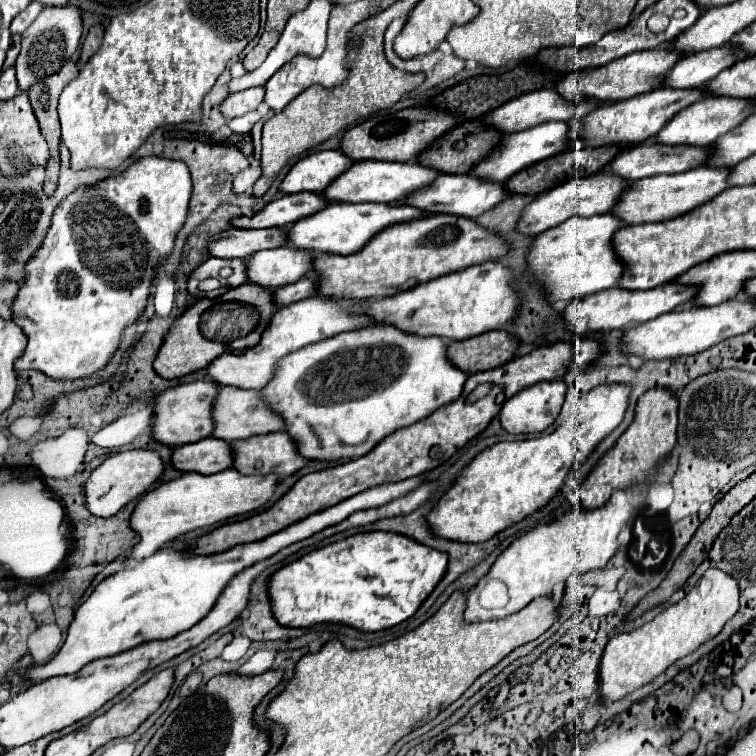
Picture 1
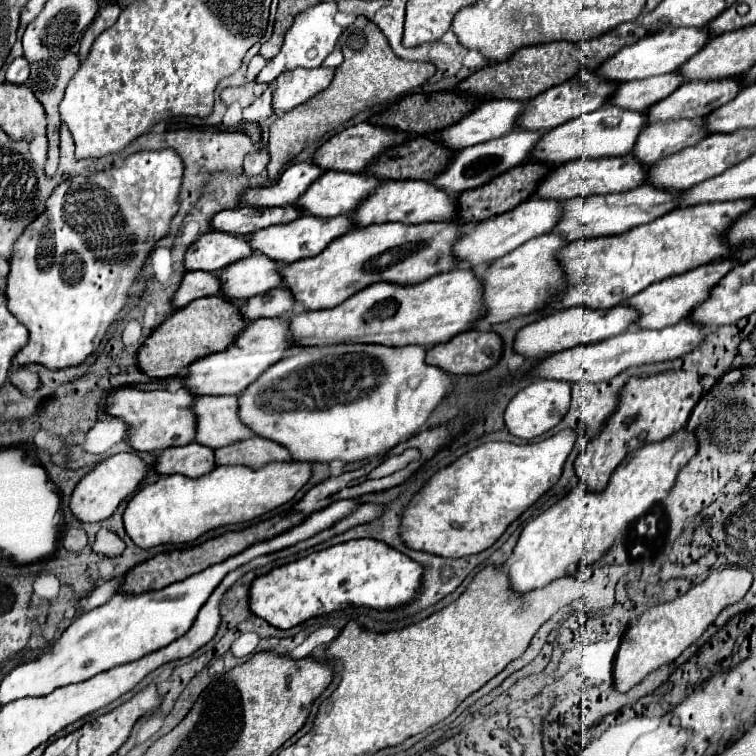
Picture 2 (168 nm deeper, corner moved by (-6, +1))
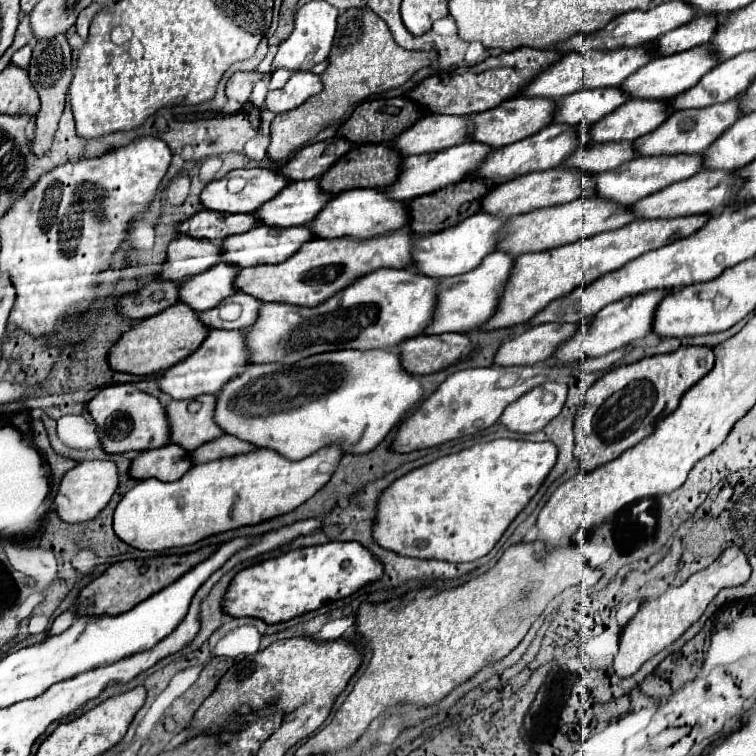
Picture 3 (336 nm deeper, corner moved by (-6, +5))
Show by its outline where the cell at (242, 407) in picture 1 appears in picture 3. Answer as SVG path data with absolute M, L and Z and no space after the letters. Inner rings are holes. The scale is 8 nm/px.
M199 395L193 401L185 399L185 401L171 401L165 405L167 421L171 423L169 443L175 443L189 453L199 445L223 435L219 425L213 421L215 395ZM193 401L199 405L197 411L191 409Z

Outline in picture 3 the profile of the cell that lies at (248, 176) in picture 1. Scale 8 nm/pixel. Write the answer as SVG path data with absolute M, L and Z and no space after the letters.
M257 135L255 139L251 139L251 141L245 145L245 155L247 155L249 159L261 161L261 159L265 159L265 155L267 155L267 147L269 147L269 135Z

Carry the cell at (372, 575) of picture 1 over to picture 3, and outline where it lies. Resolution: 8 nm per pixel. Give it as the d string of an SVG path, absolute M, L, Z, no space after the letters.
M325 543L293 549L239 571L227 589L223 611L231 617L255 617L265 623L281 623L319 609L327 599L337 601L349 597L381 575L383 565L359 543Z

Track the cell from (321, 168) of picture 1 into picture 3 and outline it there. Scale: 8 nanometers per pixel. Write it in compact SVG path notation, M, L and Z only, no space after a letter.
M235 169L227 173L223 179L215 179L205 185L201 191L201 205L209 211L223 211L223 213L253 213L263 203L273 199L289 181L271 169Z

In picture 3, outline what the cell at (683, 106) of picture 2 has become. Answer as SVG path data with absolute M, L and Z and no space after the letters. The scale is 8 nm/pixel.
M627 101L611 115L605 115L597 123L589 125L587 133L581 133L583 143L609 143L609 141L633 141L647 131L653 131L669 117L667 101Z

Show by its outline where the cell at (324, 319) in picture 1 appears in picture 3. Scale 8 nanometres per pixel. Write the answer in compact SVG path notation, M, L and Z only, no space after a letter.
M211 329L193 355L183 359L183 363L177 363L177 367L163 371L159 389L173 399L195 399L203 393L217 393L229 379L247 369L247 357L249 353L245 345L245 331Z

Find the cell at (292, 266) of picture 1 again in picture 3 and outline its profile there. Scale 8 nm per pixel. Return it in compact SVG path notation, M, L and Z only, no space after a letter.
M215 263L211 271L203 271L203 275L193 275L179 283L179 301L191 307L193 311L201 313L215 303L221 303L227 295L237 293L233 281L239 269L227 263Z

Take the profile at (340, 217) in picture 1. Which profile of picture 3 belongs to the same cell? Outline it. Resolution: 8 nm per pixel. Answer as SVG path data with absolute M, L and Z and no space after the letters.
M259 225L253 227L247 233L241 235L229 235L227 239L223 239L223 263L233 263L235 267L253 267L253 265L263 265L263 263L283 263L283 259L289 259L303 243L311 241L313 233L307 225L301 227L267 227L267 225Z

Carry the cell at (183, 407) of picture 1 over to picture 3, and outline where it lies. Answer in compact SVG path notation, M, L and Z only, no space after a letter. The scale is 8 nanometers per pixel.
M131 383L127 385L109 385L103 387L89 403L87 411L99 427L101 447L109 455L121 455L129 451L145 451L167 445L169 441L169 423L163 405L153 395L143 391L133 391Z

